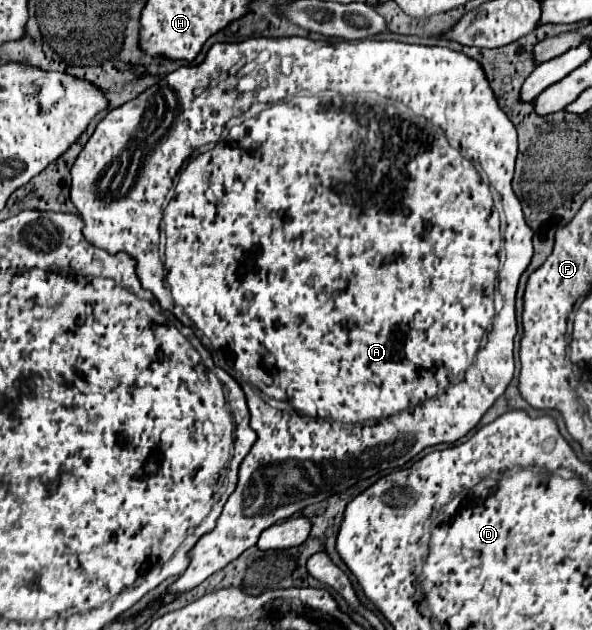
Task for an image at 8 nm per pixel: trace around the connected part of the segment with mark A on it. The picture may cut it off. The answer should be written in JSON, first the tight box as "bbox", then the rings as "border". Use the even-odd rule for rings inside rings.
{"bbox":[71,37,533,593],"border":[[[251,37],[247,39],[247,41],[243,41],[243,43],[215,43],[215,45],[209,49],[209,53],[207,53],[207,57],[205,57],[205,61],[203,61],[201,65],[197,65],[197,67],[179,67],[177,71],[173,71],[173,73],[169,73],[165,79],[161,79],[157,85],[153,85],[151,89],[143,91],[137,99],[127,101],[127,103],[121,105],[119,109],[109,111],[107,117],[97,125],[95,133],[91,135],[91,139],[87,141],[87,145],[83,147],[83,151],[79,153],[75,165],[73,165],[73,169],[71,169],[71,177],[73,177],[73,183],[71,183],[71,201],[75,203],[77,211],[81,213],[83,223],[85,223],[85,229],[83,229],[85,239],[87,239],[87,241],[93,241],[93,245],[97,245],[97,247],[109,251],[111,255],[115,255],[115,253],[119,253],[119,251],[125,251],[125,253],[129,253],[131,257],[135,257],[137,260],[136,272],[141,285],[154,295],[157,301],[159,301],[161,308],[172,313],[184,313],[184,309],[187,311],[187,315],[191,317],[191,321],[197,325],[197,329],[201,329],[201,331],[205,333],[205,337],[209,337],[209,341],[211,341],[211,345],[213,345],[213,351],[215,351],[217,357],[223,361],[223,365],[225,365],[227,369],[235,369],[235,373],[239,373],[239,375],[241,375],[241,381],[247,385],[247,387],[243,387],[243,391],[245,391],[247,405],[249,405],[249,411],[251,411],[251,429],[257,433],[255,445],[251,447],[249,455],[247,455],[247,457],[243,459],[243,463],[241,463],[237,489],[233,491],[233,495],[231,495],[229,501],[225,503],[225,509],[223,509],[223,513],[221,513],[221,517],[219,517],[219,521],[217,521],[217,529],[213,529],[211,533],[207,533],[207,537],[201,537],[201,539],[199,539],[199,545],[195,545],[195,549],[191,551],[191,565],[187,567],[187,571],[185,571],[173,585],[169,585],[169,591],[171,591],[171,593],[191,591],[193,587],[197,587],[199,583],[203,583],[209,575],[213,575],[215,571],[223,569],[227,563],[231,563],[233,559],[237,559],[243,551],[247,551],[249,547],[253,547],[253,545],[257,543],[257,539],[259,539],[259,535],[261,535],[263,529],[271,527],[271,525],[277,523],[277,521],[289,519],[289,517],[295,515],[295,513],[301,513],[307,505],[319,503],[319,501],[323,501],[323,499],[327,499],[327,497],[331,497],[331,495],[335,495],[335,493],[341,493],[341,491],[349,489],[351,485],[355,485],[355,481],[373,477],[373,475],[377,475],[377,473],[381,473],[381,471],[401,469],[401,467],[405,467],[413,457],[417,457],[425,447],[433,447],[433,445],[439,445],[439,443],[455,443],[457,439],[465,437],[465,435],[479,423],[479,419],[485,415],[485,411],[497,401],[497,397],[501,397],[501,395],[505,393],[507,385],[509,385],[511,379],[513,379],[513,369],[515,369],[515,367],[513,367],[513,339],[515,339],[515,335],[517,335],[515,291],[517,291],[517,283],[519,283],[521,273],[527,269],[527,265],[529,265],[529,261],[531,261],[531,257],[533,257],[533,243],[531,243],[533,233],[531,233],[531,227],[525,223],[525,217],[523,217],[519,199],[515,197],[515,193],[513,193],[513,189],[511,189],[515,157],[517,157],[515,127],[511,125],[511,121],[507,119],[507,115],[499,109],[499,105],[497,105],[497,101],[495,101],[495,95],[491,93],[491,87],[489,87],[487,79],[483,77],[483,69],[479,69],[479,63],[477,63],[477,61],[471,61],[467,55],[457,53],[457,51],[451,51],[451,49],[447,49],[447,47],[405,45],[405,43],[399,43],[399,41],[375,41],[375,39],[327,43],[327,41],[311,41],[311,39],[303,39],[303,37]],[[285,55],[291,57],[291,75],[287,75],[287,77],[277,73],[277,67],[280,64],[281,57],[285,57]],[[247,63],[248,69],[250,69],[252,65],[252,68],[254,67],[253,69],[258,70],[258,75],[256,71],[256,77],[259,77],[260,80],[262,78],[263,97],[259,97],[259,101],[261,101],[261,103],[275,103],[275,105],[273,105],[271,109],[265,109],[265,111],[259,113],[257,117],[245,121],[243,125],[233,127],[233,129],[229,131],[229,137],[227,137],[225,141],[221,141],[221,133],[223,133],[223,127],[227,125],[227,121],[229,121],[231,117],[237,117],[237,115],[241,115],[241,113],[245,111],[245,107],[236,106],[238,100],[240,100],[241,94],[235,89],[235,87],[237,87],[237,77],[235,77],[235,75],[237,74],[238,68],[242,67],[243,64],[245,66]],[[447,135],[449,135],[449,137],[461,137],[461,139],[459,139],[459,141],[461,141],[461,151],[459,151],[459,149],[453,149],[453,147],[447,143]],[[209,143],[215,143],[213,151],[203,153],[203,155],[197,155],[197,157],[191,159],[191,155],[193,155],[201,145],[209,145]],[[187,159],[191,159],[191,161],[189,161],[187,167],[183,169],[183,173],[181,173],[181,177],[179,177],[179,183],[177,183],[177,189],[175,189],[175,197],[169,202],[169,205],[166,206],[163,213],[163,201],[165,201],[165,197],[167,197],[167,191],[171,189],[175,175],[179,173],[179,169],[183,167],[183,163],[185,163]],[[471,161],[477,163],[477,165],[481,165],[481,169],[483,169],[485,175],[487,175],[488,182],[481,177],[481,173],[475,169],[475,165],[473,165]],[[133,167],[137,167],[135,179],[127,177],[127,169],[133,169]],[[161,219],[163,219],[164,222],[163,231],[165,235],[167,235],[165,269],[167,269],[167,283],[169,283],[169,287],[171,287],[171,293],[169,289],[166,289],[167,284],[163,281],[165,278],[164,265],[159,254]],[[496,289],[499,289],[503,303],[505,303],[505,307],[501,309],[501,313],[497,313],[494,309]],[[487,325],[491,325],[491,333],[487,335],[487,343],[483,345],[483,349],[479,349]],[[467,361],[473,361],[473,363],[471,363],[471,369],[465,371],[465,363],[467,363]],[[291,461],[303,461],[303,463],[311,461],[311,465],[315,465],[315,473],[319,473],[319,489],[315,489],[315,493],[311,493],[311,497],[295,497],[295,501],[287,501],[287,497],[283,497],[283,493],[279,493],[279,489],[275,489],[275,481],[271,481],[271,473],[267,473],[267,469],[275,469],[275,465],[291,465]]]}

